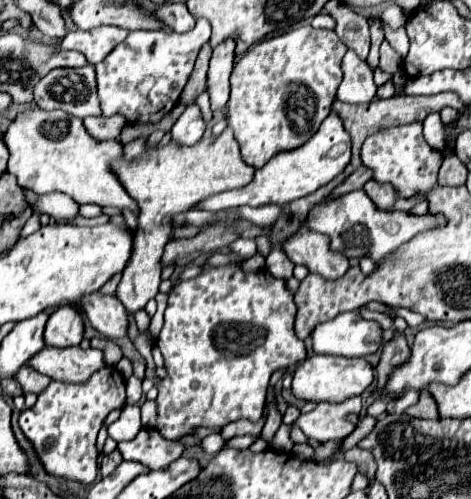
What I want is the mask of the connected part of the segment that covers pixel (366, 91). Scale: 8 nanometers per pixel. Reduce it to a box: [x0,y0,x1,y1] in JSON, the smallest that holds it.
[337,51,377,103]

